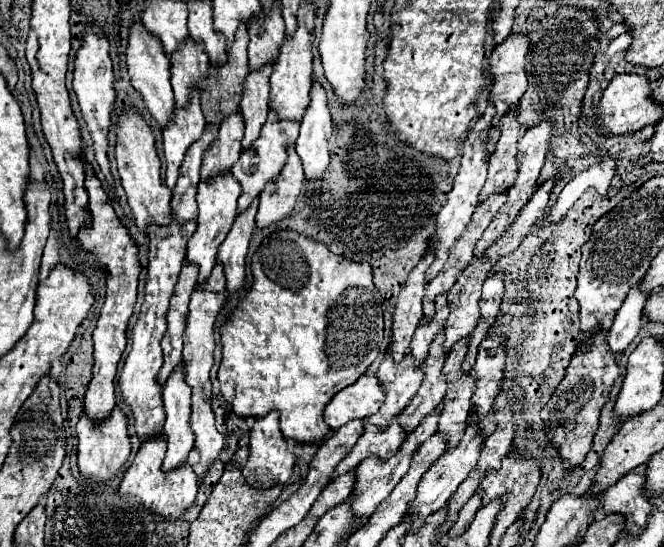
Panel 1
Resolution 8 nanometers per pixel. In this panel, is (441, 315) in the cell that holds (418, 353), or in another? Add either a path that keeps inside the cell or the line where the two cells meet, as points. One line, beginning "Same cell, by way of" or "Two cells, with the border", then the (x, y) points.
Same cell, by way of (423, 330), (439, 319)

